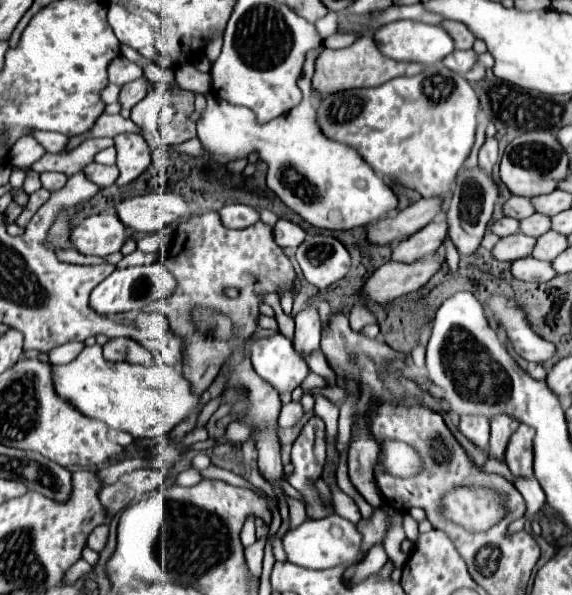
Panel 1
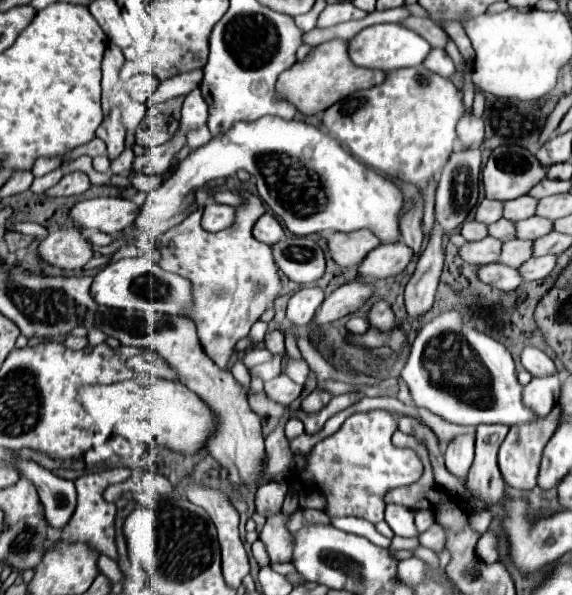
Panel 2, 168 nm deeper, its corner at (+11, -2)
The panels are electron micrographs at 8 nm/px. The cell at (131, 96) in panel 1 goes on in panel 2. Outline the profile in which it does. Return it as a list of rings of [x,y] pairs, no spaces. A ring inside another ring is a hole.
[[[136,74],[132,76],[126,84],[124,90],[136,100],[136,102],[148,102],[150,96],[154,94],[154,90],[158,88],[158,78],[152,74]]]

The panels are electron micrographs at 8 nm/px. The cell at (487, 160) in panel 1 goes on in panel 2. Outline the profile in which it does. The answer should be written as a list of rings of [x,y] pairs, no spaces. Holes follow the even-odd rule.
[[[470,112],[464,114],[456,130],[462,148],[480,148],[484,142],[484,122],[480,118],[474,118]]]

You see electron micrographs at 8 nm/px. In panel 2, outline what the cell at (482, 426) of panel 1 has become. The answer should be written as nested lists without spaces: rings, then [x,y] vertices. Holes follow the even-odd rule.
[[[460,434],[450,440],[444,452],[446,468],[456,476],[466,476],[474,460],[474,434]]]

